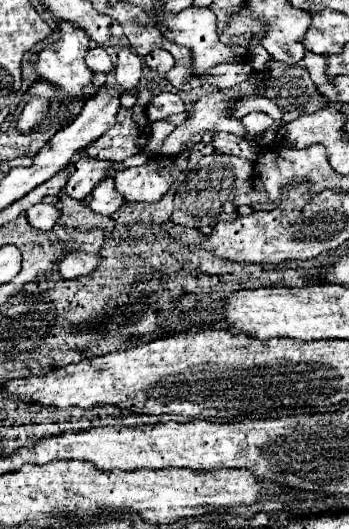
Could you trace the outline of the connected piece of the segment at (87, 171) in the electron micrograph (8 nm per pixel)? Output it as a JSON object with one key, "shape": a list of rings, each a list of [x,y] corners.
{"shape":[[[84,149],[78,151],[78,159],[68,165],[68,171],[70,171],[68,183],[66,183],[68,195],[74,199],[86,199],[96,187],[96,183],[104,179],[106,173],[116,165],[118,165],[116,161],[92,159]]]}

